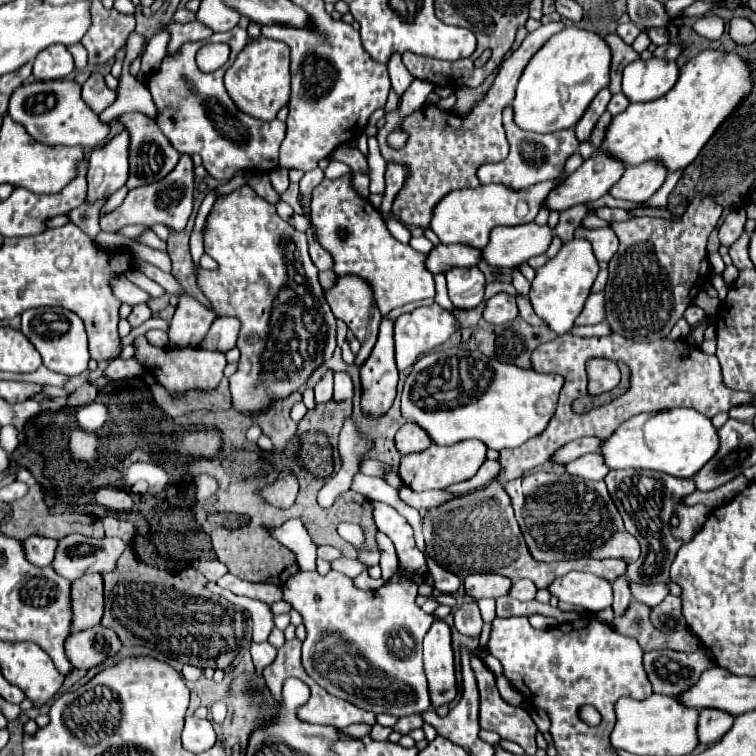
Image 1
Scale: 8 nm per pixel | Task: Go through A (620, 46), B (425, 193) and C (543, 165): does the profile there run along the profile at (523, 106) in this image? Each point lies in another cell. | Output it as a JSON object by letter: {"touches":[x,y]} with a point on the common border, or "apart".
{"A":{"touches":[610,61]},"B":{"touches":[529,60]},"C":{"touches":[533,130]}}

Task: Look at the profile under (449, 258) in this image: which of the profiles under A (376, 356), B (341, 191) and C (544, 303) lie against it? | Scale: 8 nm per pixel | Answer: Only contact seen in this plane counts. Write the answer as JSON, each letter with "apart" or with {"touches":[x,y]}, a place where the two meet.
{"A":"apart","B":{"touches":[427,266]},"C":"apart"}

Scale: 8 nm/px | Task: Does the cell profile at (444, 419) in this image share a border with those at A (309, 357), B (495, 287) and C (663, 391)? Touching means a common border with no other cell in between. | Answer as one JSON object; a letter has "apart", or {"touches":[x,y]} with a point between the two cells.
{"A":"apart","B":"apart","C":{"touches":[555,408]}}

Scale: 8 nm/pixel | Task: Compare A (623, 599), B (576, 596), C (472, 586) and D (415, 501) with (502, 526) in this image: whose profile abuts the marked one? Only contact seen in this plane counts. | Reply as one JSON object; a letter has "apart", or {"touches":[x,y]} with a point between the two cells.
{"A":{"touches":[617,576]},"B":{"touches":[581,571]},"C":{"touches":[491,572]},"D":{"touches":[449,500]}}

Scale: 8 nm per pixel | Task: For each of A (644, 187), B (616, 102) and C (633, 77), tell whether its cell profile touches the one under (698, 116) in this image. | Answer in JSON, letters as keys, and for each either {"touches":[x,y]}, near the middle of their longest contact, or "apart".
{"A":{"touches":[651,158]},"B":{"touches":[622,111]},"C":{"touches":[663,94]}}

